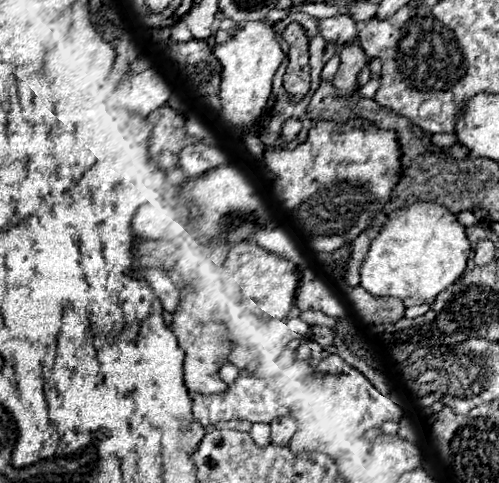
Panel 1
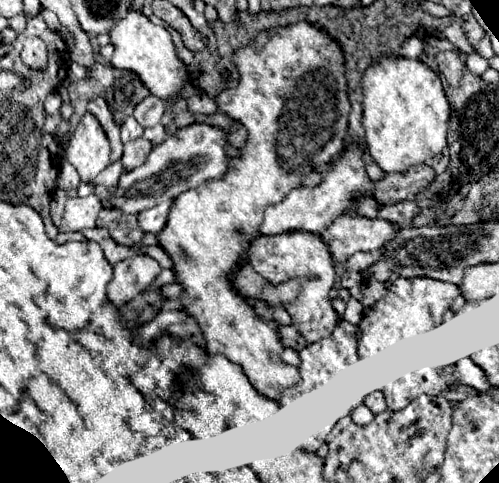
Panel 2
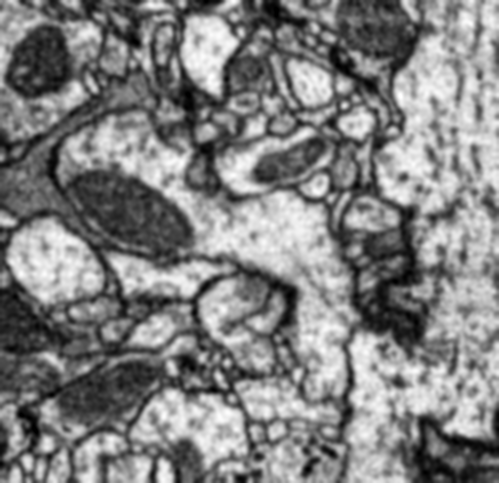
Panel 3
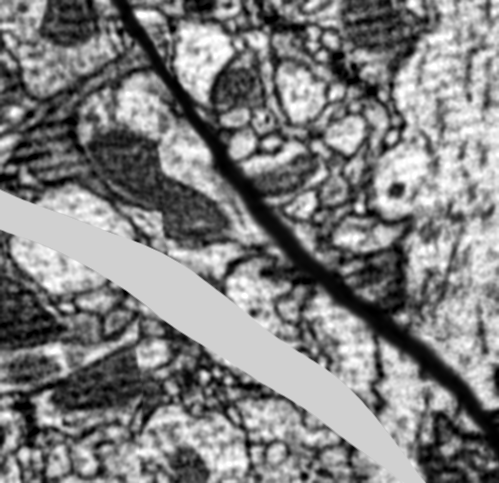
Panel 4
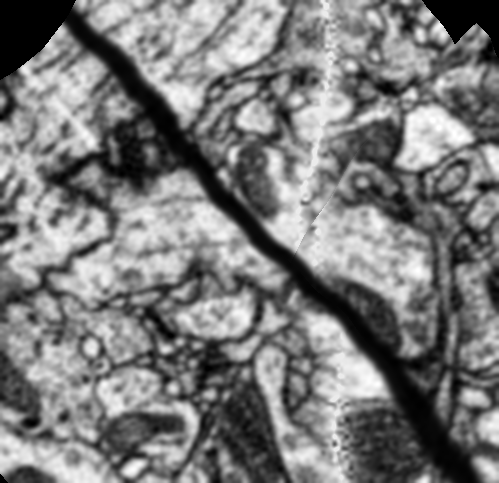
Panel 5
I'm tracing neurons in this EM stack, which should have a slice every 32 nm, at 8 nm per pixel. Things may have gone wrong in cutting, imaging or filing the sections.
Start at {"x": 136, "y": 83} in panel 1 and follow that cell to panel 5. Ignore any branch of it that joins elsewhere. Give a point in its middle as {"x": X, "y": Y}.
{"x": 252, "y": 116}

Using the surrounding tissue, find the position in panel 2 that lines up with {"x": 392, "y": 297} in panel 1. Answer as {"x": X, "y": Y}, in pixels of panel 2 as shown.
{"x": 416, "y": 165}

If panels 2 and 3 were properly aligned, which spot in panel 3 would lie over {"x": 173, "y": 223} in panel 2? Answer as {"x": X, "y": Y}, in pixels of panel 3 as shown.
{"x": 302, "y": 207}

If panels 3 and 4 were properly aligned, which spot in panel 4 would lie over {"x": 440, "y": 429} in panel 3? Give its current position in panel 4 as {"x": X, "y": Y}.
{"x": 456, "y": 429}

